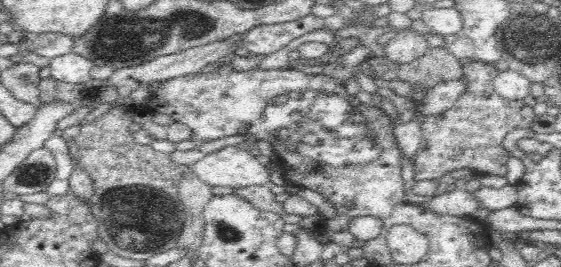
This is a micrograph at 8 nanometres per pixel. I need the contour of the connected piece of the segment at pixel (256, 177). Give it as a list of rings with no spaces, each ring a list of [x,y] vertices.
[[[224,145],[192,166],[192,172],[210,187],[232,189],[271,184],[270,172],[248,150]]]

